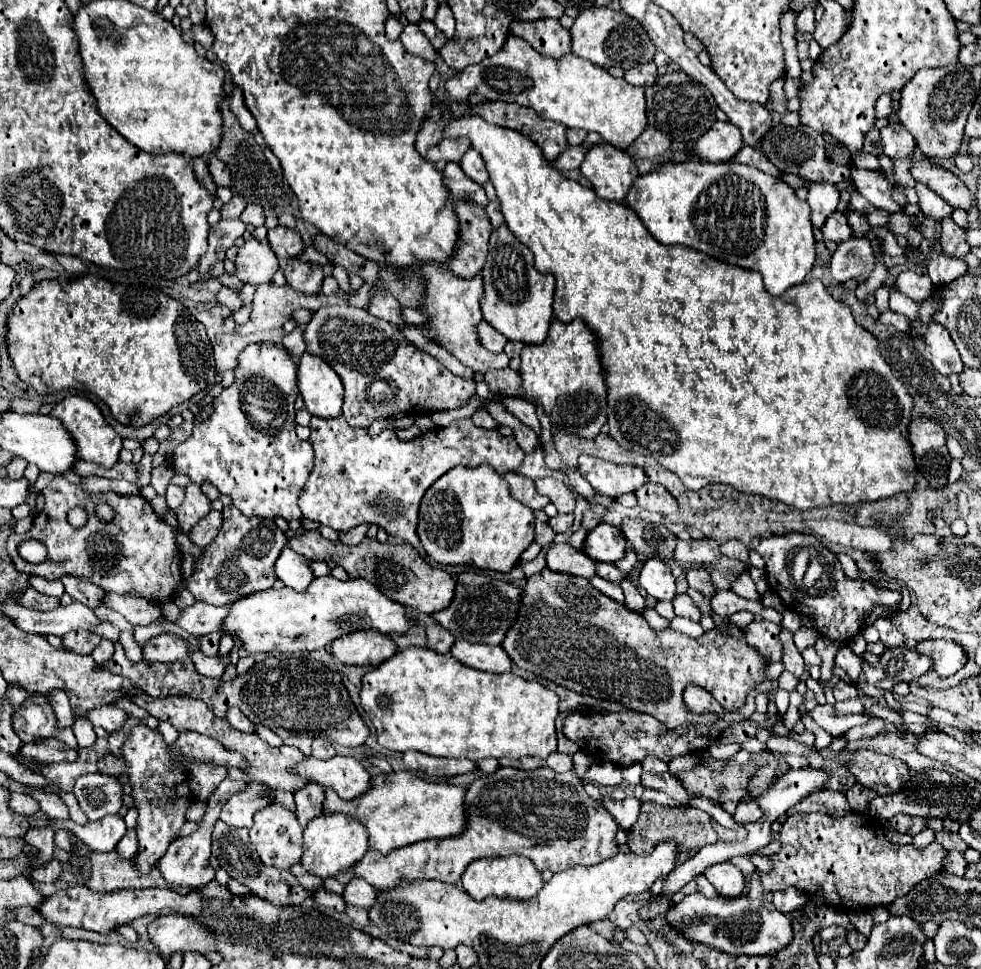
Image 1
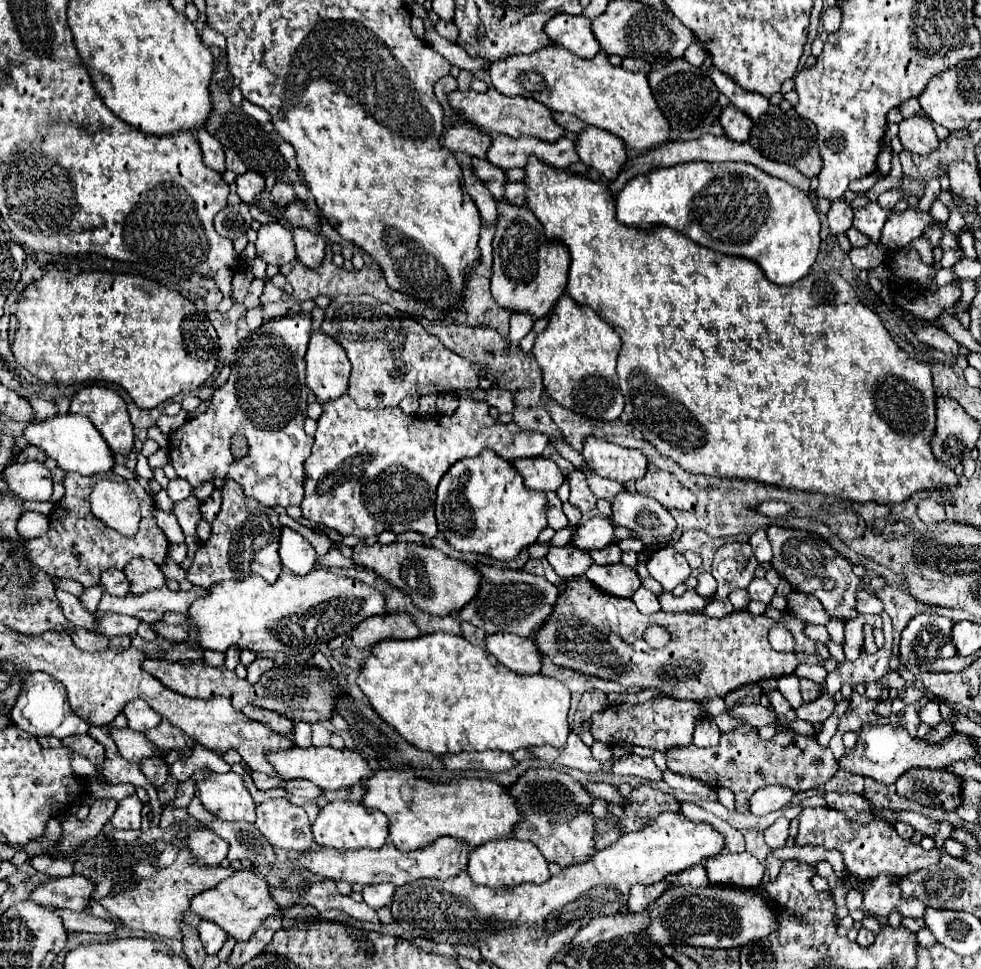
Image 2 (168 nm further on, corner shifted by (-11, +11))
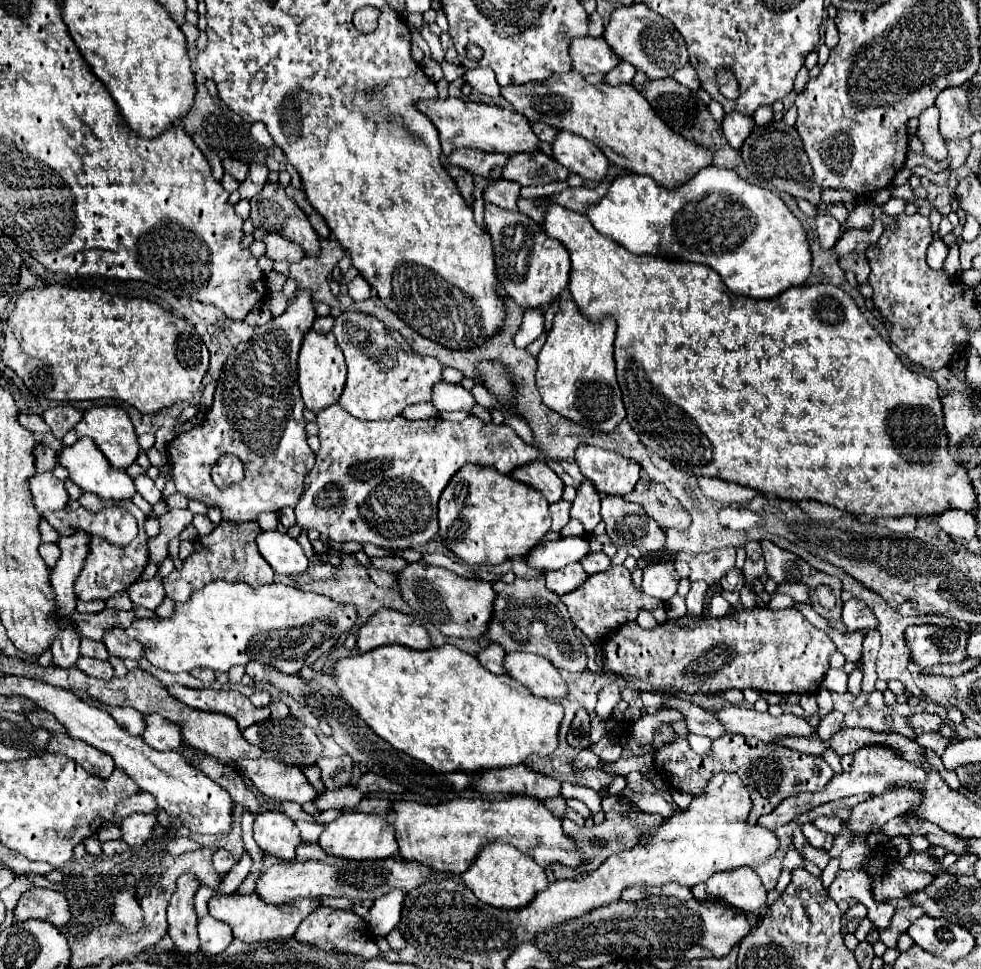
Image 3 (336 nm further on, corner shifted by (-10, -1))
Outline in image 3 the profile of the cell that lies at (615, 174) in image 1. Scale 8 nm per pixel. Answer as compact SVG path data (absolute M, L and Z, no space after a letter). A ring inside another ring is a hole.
M562 130L554 140L552 148L554 158L570 172L594 182L602 182L606 178L610 162L594 142Z

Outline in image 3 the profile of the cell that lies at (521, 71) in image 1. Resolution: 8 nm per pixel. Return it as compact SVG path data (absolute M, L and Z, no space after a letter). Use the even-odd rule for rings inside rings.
M570 70L554 74L542 84L510 84L500 88L500 92L512 108L530 122L544 122L558 130L580 134L598 144L612 164L624 166L636 174L646 174L664 188L674 188L694 176L700 168L712 164L712 150L674 134L632 84L610 86L602 82L592 86L580 72Z

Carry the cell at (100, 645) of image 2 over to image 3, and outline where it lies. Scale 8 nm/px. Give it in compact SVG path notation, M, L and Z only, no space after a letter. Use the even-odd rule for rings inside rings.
M80 656L78 658L78 664L76 664L82 672L86 672L88 676L94 676L94 678L102 678L102 680L110 680L114 676L114 668L108 660L94 660L94 658L84 658Z

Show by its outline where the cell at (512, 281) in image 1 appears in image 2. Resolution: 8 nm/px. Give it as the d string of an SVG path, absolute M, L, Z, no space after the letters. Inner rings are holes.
M507 200L497 202L497 232L493 238L493 278L491 294L513 312L529 312L543 318L567 288L569 250L559 240L549 240L541 222L527 206L513 206Z

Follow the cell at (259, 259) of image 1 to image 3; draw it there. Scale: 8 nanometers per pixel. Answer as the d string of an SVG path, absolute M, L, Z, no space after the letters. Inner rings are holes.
M266 234L262 240L266 244L266 256L272 258L274 262L286 260L288 264L292 264L292 262L302 260L302 256L304 256L304 252L302 252L302 248L298 244L286 240L286 238L278 236L278 234Z

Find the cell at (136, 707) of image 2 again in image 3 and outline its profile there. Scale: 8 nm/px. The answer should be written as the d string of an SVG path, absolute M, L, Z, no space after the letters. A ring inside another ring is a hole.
M160 714L144 716L146 720L146 732L142 732L142 738L146 744L150 744L156 750L178 750L182 746L180 730L176 724L170 724Z

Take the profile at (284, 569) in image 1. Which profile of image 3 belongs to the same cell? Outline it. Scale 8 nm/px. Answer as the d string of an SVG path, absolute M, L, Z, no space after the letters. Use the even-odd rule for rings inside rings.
M278 530L262 532L256 540L260 554L278 574L302 574L308 568L308 558L304 556L300 544Z

